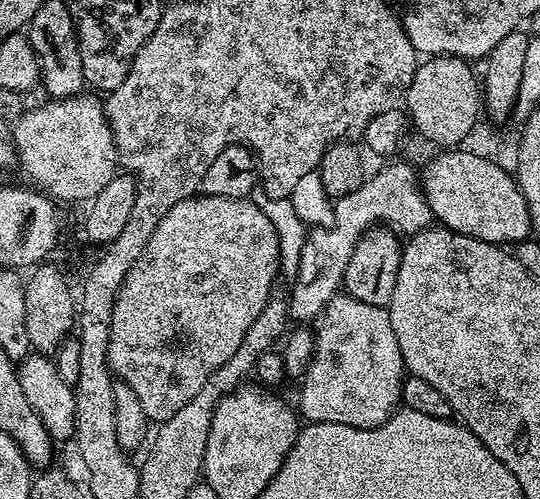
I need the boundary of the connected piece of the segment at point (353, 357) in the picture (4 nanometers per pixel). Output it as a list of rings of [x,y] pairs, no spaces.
[[[336,294],[323,313],[319,326],[315,332],[311,365],[301,377],[303,389],[299,392],[298,411],[316,424],[333,422],[354,428],[381,426],[400,407],[405,379],[403,355],[397,346],[397,334],[393,334],[393,322],[389,322],[387,309],[369,306],[369,302],[361,302],[346,294]]]

